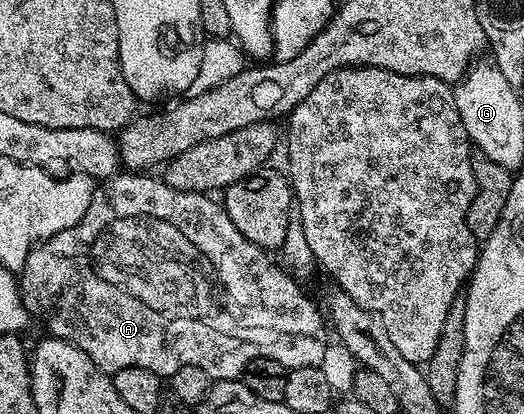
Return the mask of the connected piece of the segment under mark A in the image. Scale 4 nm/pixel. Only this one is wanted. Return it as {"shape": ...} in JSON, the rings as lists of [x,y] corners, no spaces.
{"shape":[[[120,171],[115,177],[101,180],[92,190],[86,215],[82,215],[74,227],[66,227],[66,231],[58,231],[58,235],[48,237],[32,248],[23,269],[18,273],[20,302],[26,307],[29,318],[44,317],[44,325],[51,336],[60,337],[86,351],[93,363],[109,375],[126,367],[146,367],[146,371],[154,371],[160,378],[170,379],[178,367],[189,365],[202,367],[202,371],[206,371],[212,381],[230,381],[243,374],[246,363],[259,357],[278,359],[285,371],[298,367],[319,367],[330,342],[330,333],[318,305],[316,310],[315,303],[296,286],[295,279],[287,277],[278,266],[272,265],[268,258],[271,256],[250,243],[250,239],[246,239],[246,235],[242,235],[242,231],[230,223],[230,215],[226,215],[219,200],[211,201],[213,198],[203,193],[175,189],[159,176],[144,176],[148,175],[140,171]]]}

